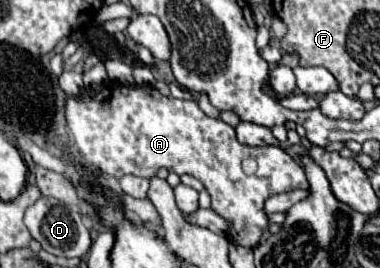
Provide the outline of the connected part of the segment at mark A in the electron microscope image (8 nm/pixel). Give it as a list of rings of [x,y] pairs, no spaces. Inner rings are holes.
[[[106,84],[102,92],[90,94],[82,92],[78,96],[68,96],[66,102],[66,120],[70,134],[82,154],[82,158],[94,166],[98,172],[108,176],[110,180],[118,180],[124,174],[134,174],[142,178],[152,178],[158,168],[168,168],[176,174],[192,174],[196,176],[210,194],[212,210],[228,222],[230,242],[246,248],[258,246],[262,234],[270,228],[268,214],[264,212],[264,202],[270,196],[292,192],[298,188],[308,188],[304,168],[282,148],[278,146],[244,146],[236,140],[236,132],[222,120],[208,118],[194,100],[178,100],[172,96],[162,96],[152,86],[124,86],[116,84],[116,92],[112,92],[112,84]],[[244,158],[252,158],[256,162],[256,170],[246,174],[242,168]]]

